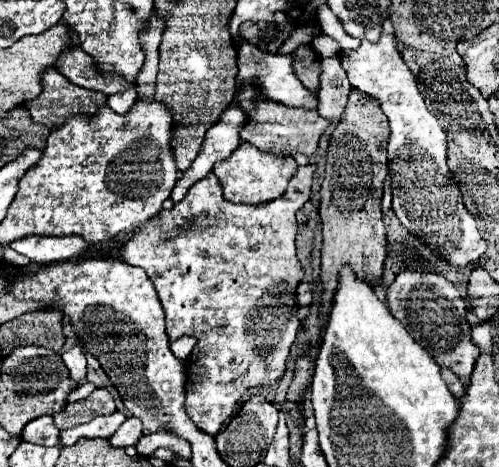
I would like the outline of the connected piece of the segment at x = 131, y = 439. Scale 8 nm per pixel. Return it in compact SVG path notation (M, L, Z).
M128 418L108 440L110 446L114 448L126 448L126 446L136 446L138 440L142 438L142 420L140 418Z

